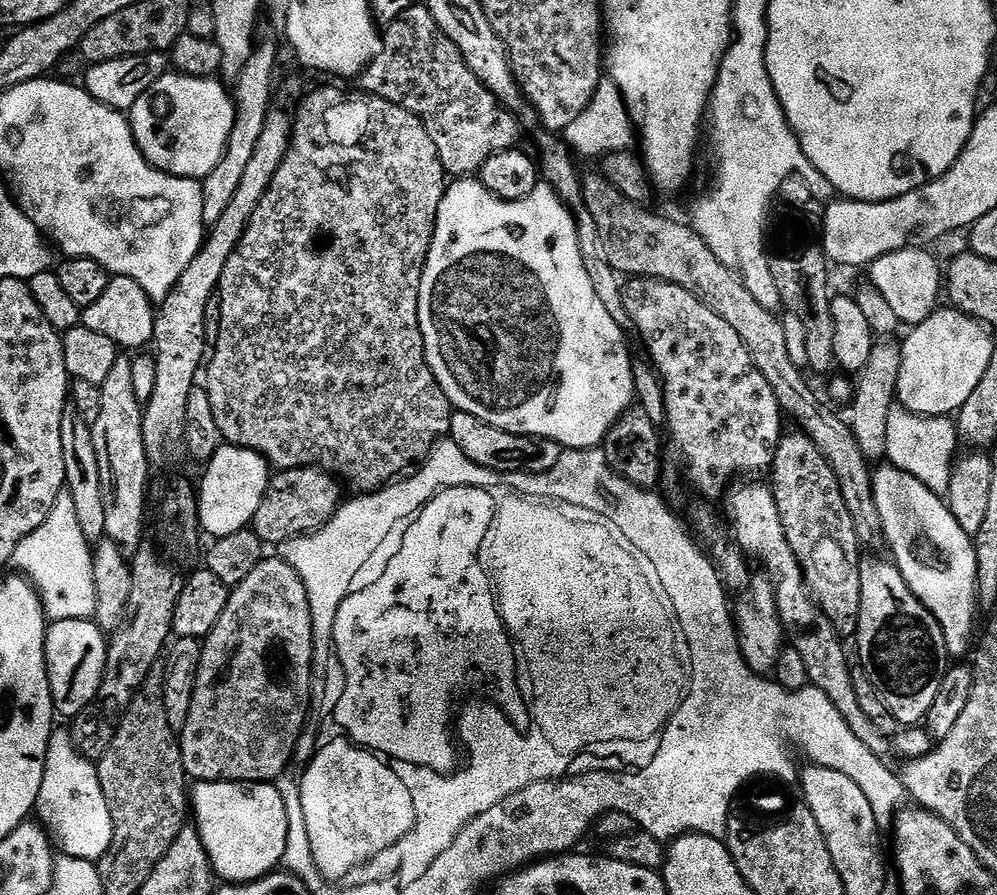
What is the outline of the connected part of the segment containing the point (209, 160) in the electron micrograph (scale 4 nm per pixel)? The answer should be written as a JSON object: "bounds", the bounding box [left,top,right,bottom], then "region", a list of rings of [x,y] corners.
{"bounds":[130,70,236,181],"region":[[[172,70],[167,76],[155,80],[150,90],[146,90],[146,94],[142,94],[138,102],[134,102],[130,110],[132,133],[140,152],[153,168],[167,172],[170,176],[203,181],[204,177],[210,174],[210,170],[214,170],[214,166],[222,162],[222,154],[234,130],[236,101],[233,93],[229,89],[227,92],[218,81],[219,79],[211,76],[184,76]]]}

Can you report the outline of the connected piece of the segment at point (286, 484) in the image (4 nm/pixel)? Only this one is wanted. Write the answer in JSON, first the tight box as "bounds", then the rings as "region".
{"bounds":[251,467,341,546],"region":[[[317,467],[281,471],[269,479],[262,506],[258,506],[258,514],[252,519],[251,531],[266,546],[282,546],[296,536],[311,534],[317,528],[323,528],[340,511],[340,488],[341,481],[335,475]]]}

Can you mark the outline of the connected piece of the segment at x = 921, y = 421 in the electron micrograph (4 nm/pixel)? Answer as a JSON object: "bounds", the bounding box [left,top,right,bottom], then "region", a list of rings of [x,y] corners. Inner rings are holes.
{"bounds":[886,406,958,493],"region":[[[894,406],[890,410],[890,423],[886,426],[887,463],[914,474],[922,486],[932,492],[947,493],[952,477],[952,465],[957,459],[958,428],[948,416],[919,416],[905,408]]]}

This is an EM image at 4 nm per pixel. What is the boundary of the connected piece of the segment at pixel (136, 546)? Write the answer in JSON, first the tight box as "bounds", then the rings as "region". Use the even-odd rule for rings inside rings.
{"bounds":[91,355,150,558],"region":[[[117,355],[106,382],[100,384],[102,414],[98,414],[98,422],[91,425],[94,450],[98,450],[102,494],[106,502],[106,537],[129,558],[136,556],[138,550],[146,544],[144,503],[148,500],[148,472],[150,473],[142,438],[144,410],[138,402],[138,394],[134,394],[131,365],[132,361],[127,355]]]}

